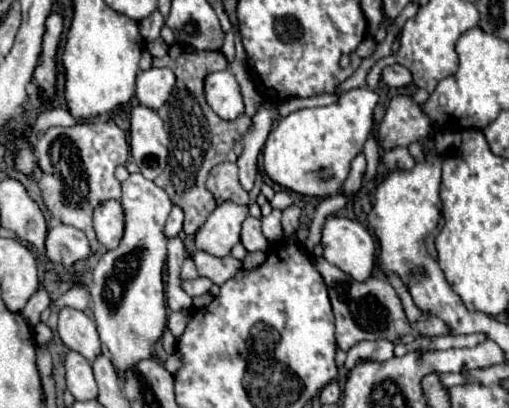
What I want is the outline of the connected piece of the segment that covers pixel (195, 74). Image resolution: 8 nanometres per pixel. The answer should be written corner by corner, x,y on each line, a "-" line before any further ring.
173,44
165,58
155,58
153,62
153,66
171,68
177,76
177,84
175,84
175,92
171,94
171,100
167,100
167,104
159,110
159,116
165,120
165,128
171,136
171,144
169,144
171,156
165,172
155,178
155,184
167,192
173,204
183,208
185,212
183,230
187,234
195,234
203,226
205,218
217,206
213,194
205,186
211,168
221,162
237,162
233,144
251,126
251,118
247,114
241,114
235,120
223,120
205,102
203,96
205,76
215,70
225,70
227,64
229,62
223,56
223,52
219,50
195,52
195,48
187,48
187,44

